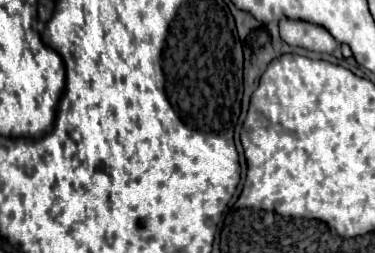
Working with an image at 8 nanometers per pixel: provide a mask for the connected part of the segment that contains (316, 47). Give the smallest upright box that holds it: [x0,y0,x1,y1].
[278,18,338,54]

